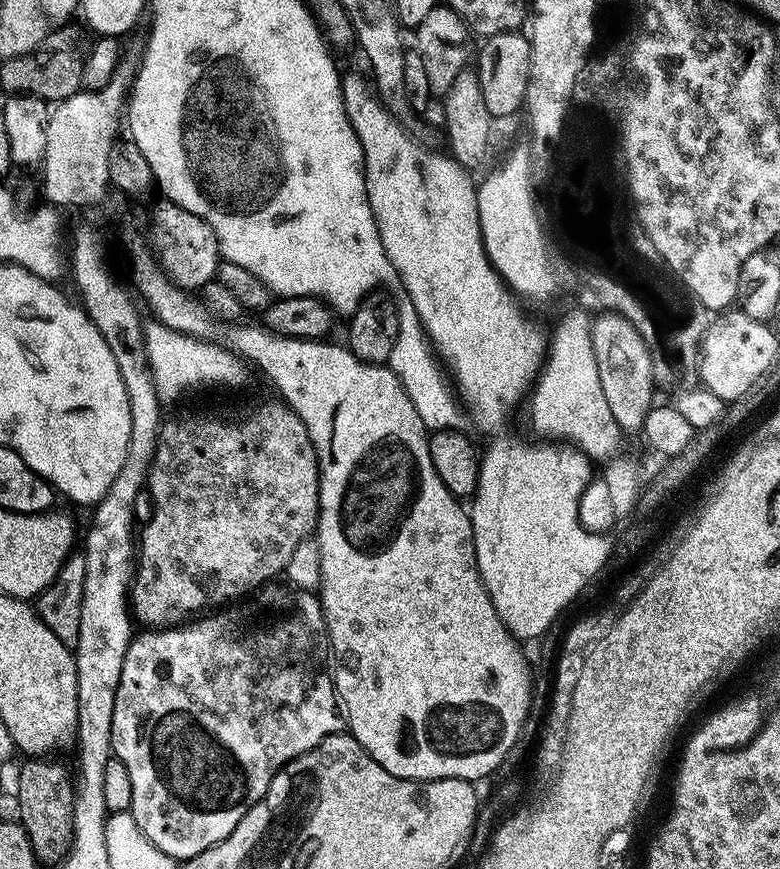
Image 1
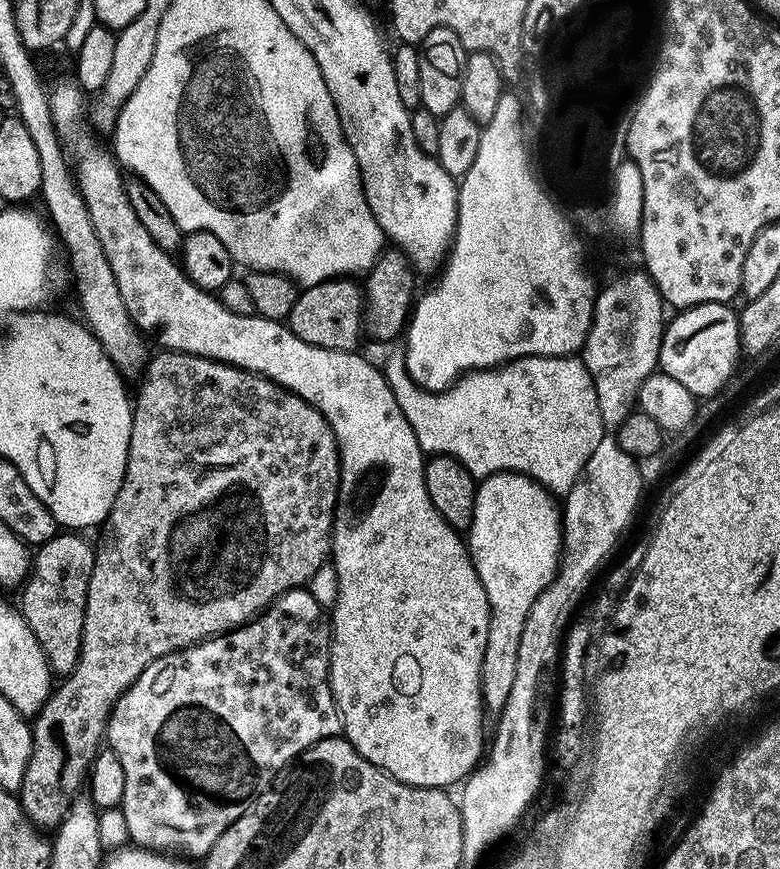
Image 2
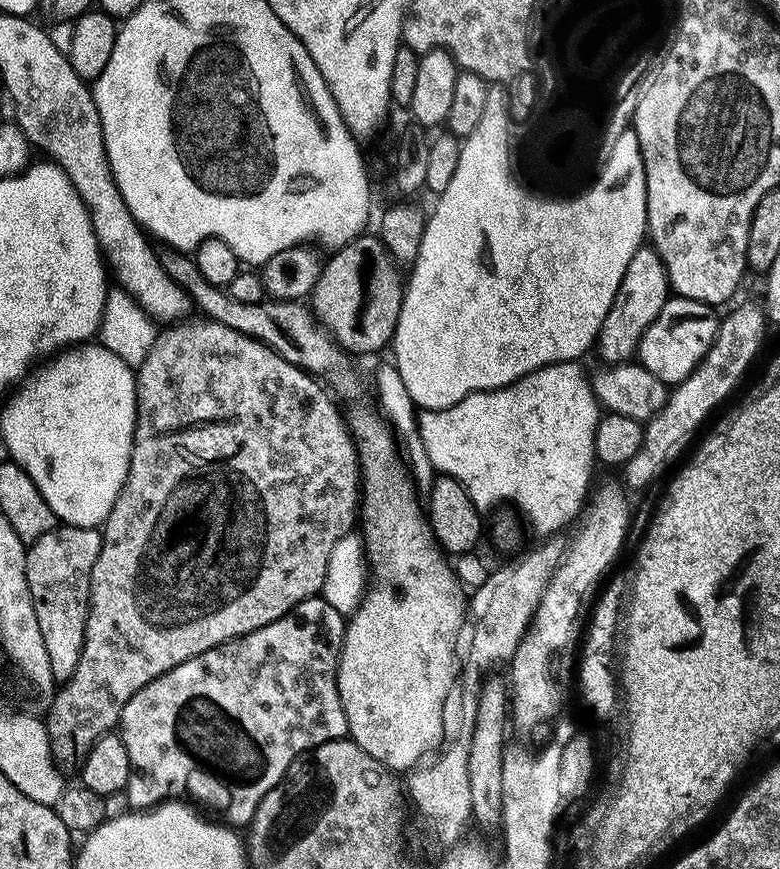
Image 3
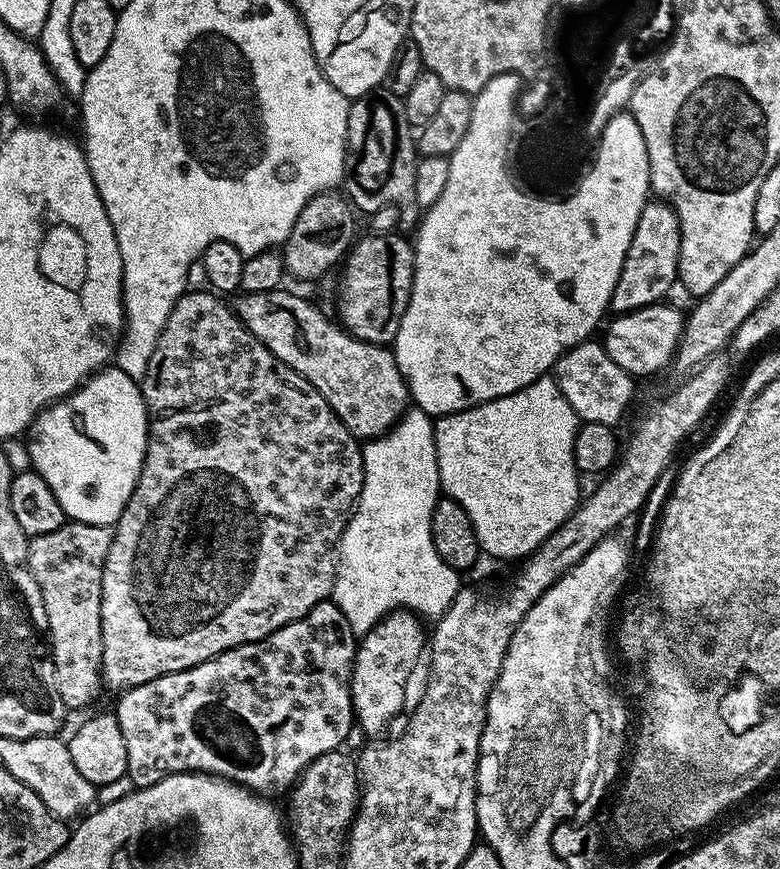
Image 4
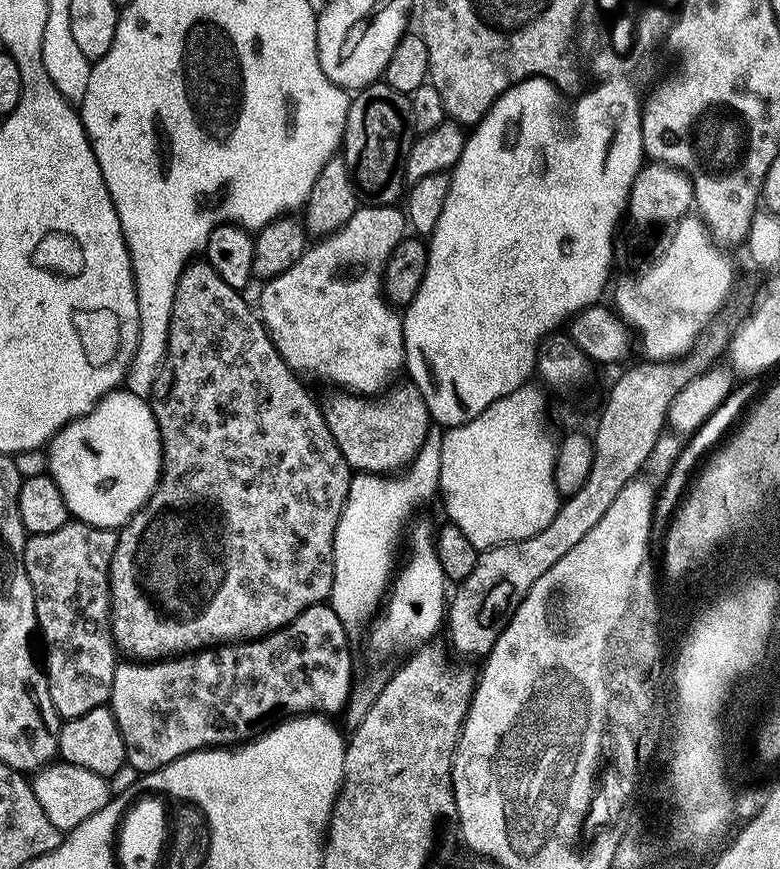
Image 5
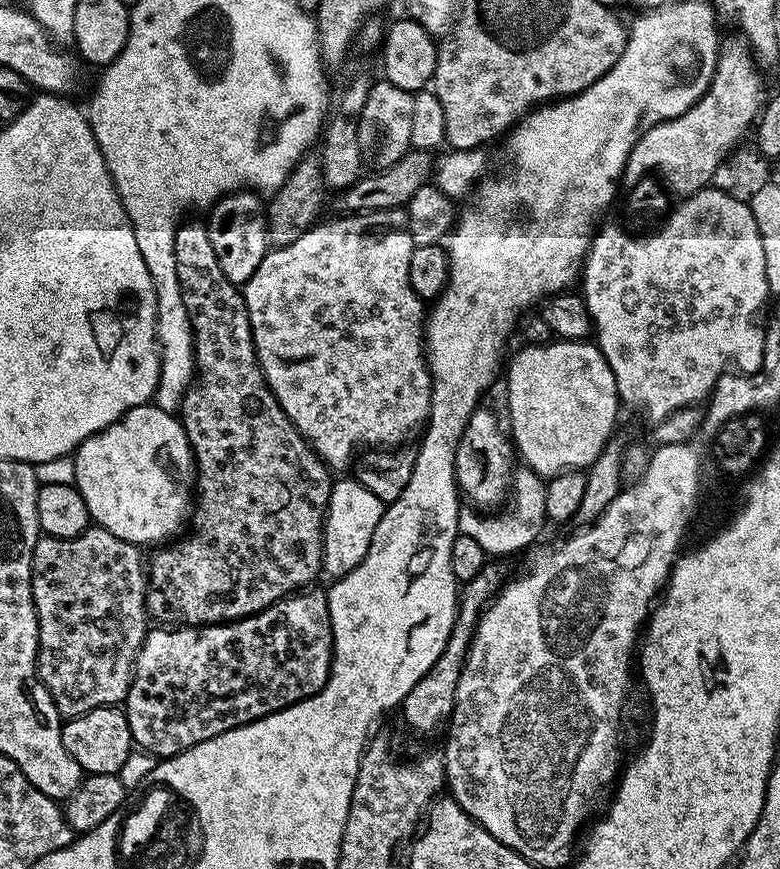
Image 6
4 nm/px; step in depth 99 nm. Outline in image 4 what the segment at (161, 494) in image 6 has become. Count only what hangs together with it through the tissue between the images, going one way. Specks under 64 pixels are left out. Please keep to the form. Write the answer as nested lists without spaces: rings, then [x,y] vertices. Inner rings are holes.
[[[105,366],[69,396],[48,405],[32,421],[26,440],[31,467],[44,479],[46,486],[54,490],[54,498],[58,498],[58,506],[62,506],[69,521],[115,525],[126,502],[130,502],[130,494],[134,494],[148,445],[148,407],[144,404],[144,394],[139,383],[121,368]]]

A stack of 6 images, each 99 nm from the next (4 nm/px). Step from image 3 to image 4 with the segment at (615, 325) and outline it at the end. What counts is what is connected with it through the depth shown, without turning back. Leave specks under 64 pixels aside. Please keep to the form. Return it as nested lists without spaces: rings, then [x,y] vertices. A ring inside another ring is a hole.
[[[649,202],[644,205],[638,218],[638,226],[634,230],[634,238],[630,238],[630,250],[626,250],[626,262],[622,262],[622,274],[614,286],[612,303],[613,313],[637,312],[639,308],[648,308],[651,304],[659,304],[672,287],[677,287],[680,271],[680,220],[676,211],[667,202]]]

